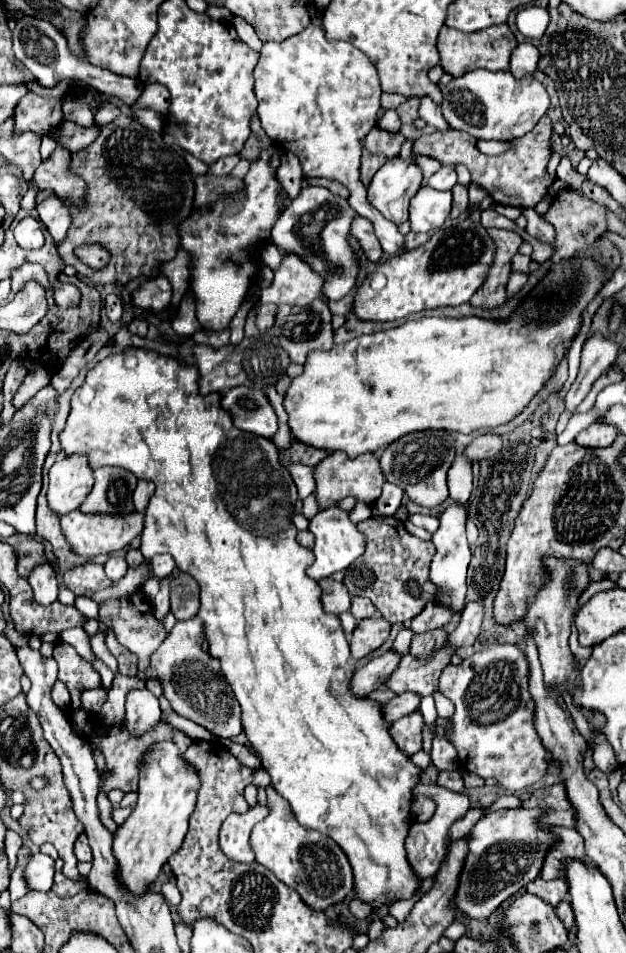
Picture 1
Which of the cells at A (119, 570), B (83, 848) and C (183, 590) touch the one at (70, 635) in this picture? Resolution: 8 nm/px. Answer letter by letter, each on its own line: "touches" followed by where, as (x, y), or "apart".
A: apart
B: apart
C: apart

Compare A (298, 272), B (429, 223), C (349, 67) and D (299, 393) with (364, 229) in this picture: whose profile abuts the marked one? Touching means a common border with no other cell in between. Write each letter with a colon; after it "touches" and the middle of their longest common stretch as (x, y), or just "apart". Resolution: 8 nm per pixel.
A: apart
B: apart
C: touches (374, 231)
D: apart

